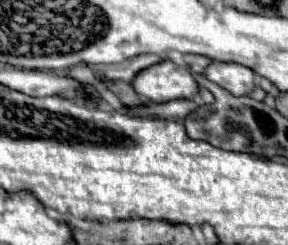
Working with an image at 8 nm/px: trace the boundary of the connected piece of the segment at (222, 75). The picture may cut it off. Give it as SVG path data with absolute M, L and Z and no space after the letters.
M213 62L207 68L205 76L235 96L249 96L255 88L255 72L241 64Z

